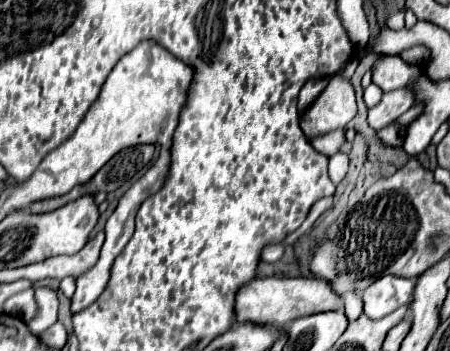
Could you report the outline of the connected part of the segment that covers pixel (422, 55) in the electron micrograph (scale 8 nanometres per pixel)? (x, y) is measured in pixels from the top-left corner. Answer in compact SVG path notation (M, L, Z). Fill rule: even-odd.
M419 45L419 47L411 47L411 49L403 51L401 57L403 57L407 63L423 65L423 63L427 63L427 59L429 59L429 49L423 47L423 45Z

